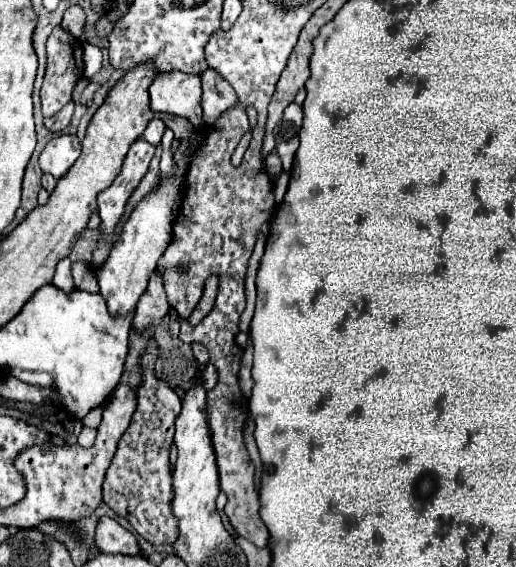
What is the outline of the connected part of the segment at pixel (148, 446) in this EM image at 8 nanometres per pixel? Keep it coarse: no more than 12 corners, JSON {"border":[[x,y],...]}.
{"border":[[141,355],[137,409],[103,501],[153,545],[177,539],[169,449],[181,399]]}

